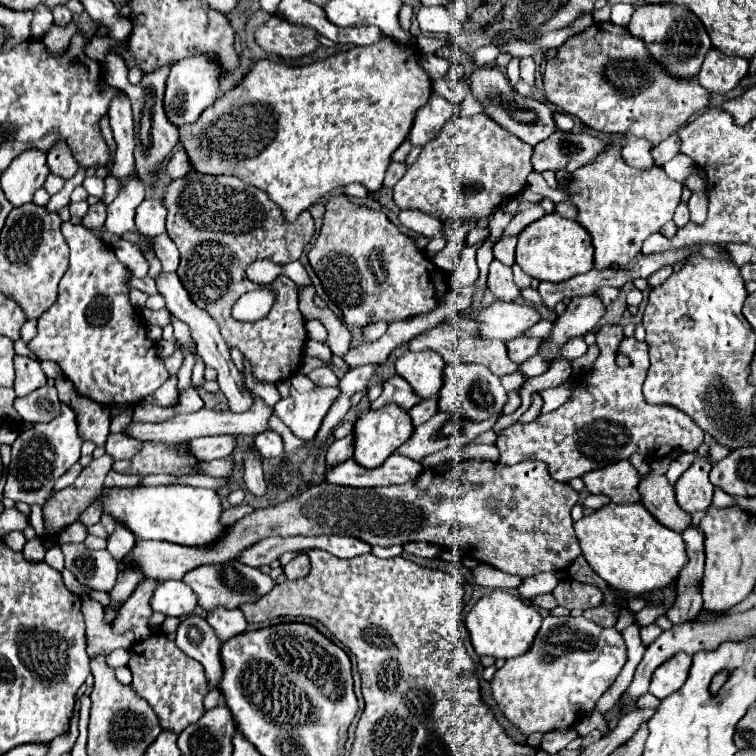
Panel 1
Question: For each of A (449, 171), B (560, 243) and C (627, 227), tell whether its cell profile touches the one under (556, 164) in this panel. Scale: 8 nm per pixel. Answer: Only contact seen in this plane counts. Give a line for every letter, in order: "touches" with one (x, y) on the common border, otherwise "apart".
A: touches (530, 159)
B: apart
C: touches (591, 161)

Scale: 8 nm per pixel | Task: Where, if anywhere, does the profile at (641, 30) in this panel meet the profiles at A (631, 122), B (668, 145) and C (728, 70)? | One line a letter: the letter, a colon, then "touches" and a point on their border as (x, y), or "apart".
A: touches (655, 58)
B: apart
C: touches (703, 60)

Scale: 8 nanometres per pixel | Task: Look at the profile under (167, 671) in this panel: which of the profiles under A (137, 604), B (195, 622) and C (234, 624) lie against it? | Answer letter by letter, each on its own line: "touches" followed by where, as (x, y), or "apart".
A: touches (144, 639)
B: touches (196, 661)
C: apart

